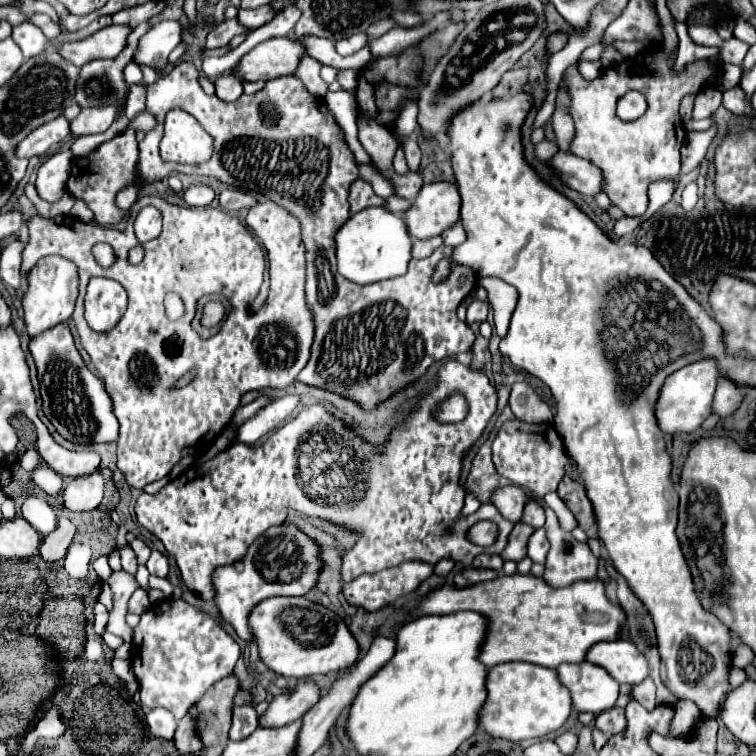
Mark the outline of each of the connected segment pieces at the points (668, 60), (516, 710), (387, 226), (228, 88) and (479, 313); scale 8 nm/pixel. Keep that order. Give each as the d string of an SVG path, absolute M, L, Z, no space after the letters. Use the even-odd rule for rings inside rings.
M655 45L639 53L637 57L623 59L621 63L605 69L597 79L587 81L577 69L577 63L569 65L563 73L567 93L571 97L569 115L575 123L575 137L569 153L591 161L601 169L603 189L611 203L623 209L629 217L641 217L647 211L647 187L661 177L677 177L681 167L679 149L685 141L686 131L679 114L679 101L685 95L699 93L703 83L715 79L719 67L709 59L693 61L685 65L681 73L673 69L677 49L673 55L665 55L665 47ZM627 91L639 91L647 99L645 117L637 121L621 121L615 113L617 99Z
M501 663L487 671L485 689L487 699L481 707L481 717L477 717L477 723L495 739L517 743L523 739L543 737L557 731L571 715L569 689L561 685L557 673L547 667L531 663Z
M369 207L361 213L355 213L345 221L345 225L335 235L337 243L337 271L357 283L369 285L383 279L399 277L407 273L407 265L411 261L413 239L407 233L405 221L399 215L385 211L383 207Z
M225 73L215 81L215 89L217 89L217 97L223 101L237 101L243 95L243 85L241 81L237 81L233 75Z
M473 299L467 307L467 325L473 325L473 323L481 323L487 319L487 311L489 311L489 305L487 301L479 301L479 299Z

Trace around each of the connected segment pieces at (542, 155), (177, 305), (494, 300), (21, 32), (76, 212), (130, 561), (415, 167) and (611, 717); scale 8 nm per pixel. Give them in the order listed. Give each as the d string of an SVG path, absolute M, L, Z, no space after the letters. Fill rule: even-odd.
M541 141L541 143L535 145L535 157L537 157L539 161L551 159L553 153L557 153L557 145L551 143L551 141Z
M169 293L169 295L165 297L165 313L167 313L167 317L169 317L171 321L177 321L177 319L183 315L183 311L185 311L185 307L183 307L181 297L179 297L177 293Z
M481 277L479 285L483 285L487 289L489 295L489 303L495 315L495 331L497 335L503 339L509 327L509 319L513 313L513 307L517 303L517 291L507 285L501 279L491 279L491 277Z
M25 21L25 23L17 25L17 27L13 27L11 39L21 47L25 59L43 53L45 45L49 43L49 39L41 33L41 29L37 29L37 27L35 27L33 23L29 23L29 21Z
M75 199L75 205L71 209L71 215L79 221L91 221L91 213L89 213L89 207L85 207L85 201L81 199Z
M129 543L125 547L121 547L119 553L121 553L121 565L123 565L123 569L129 571L129 573L135 573L135 569L137 569L137 555L129 547Z
M403 139L403 147L405 147L405 157L407 157L407 165L411 171L419 171L419 163L421 163L421 151L415 139Z
M613 707L609 711L603 711L595 719L595 727L599 727L607 735L615 735L615 733L623 731L625 729L625 711L619 709L619 707Z

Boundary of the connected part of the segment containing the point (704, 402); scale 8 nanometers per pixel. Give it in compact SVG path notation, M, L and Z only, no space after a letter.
M703 359L699 363L687 365L675 373L671 373L657 397L655 403L655 417L659 423L659 429L663 433L693 433L701 427L701 423L711 415L711 403L713 393L717 385L717 363L713 359Z

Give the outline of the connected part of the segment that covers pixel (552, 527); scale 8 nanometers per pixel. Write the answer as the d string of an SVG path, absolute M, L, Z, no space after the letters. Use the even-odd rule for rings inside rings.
M547 511L547 539L551 543L543 579L551 587L567 587L575 581L593 579L597 559L587 543L579 543L571 533L563 531L553 511Z

